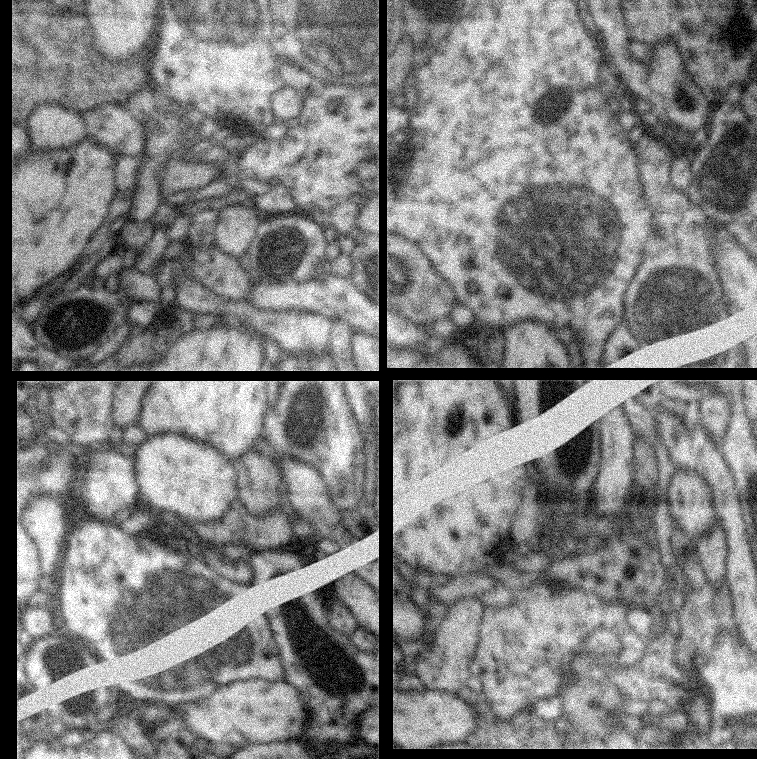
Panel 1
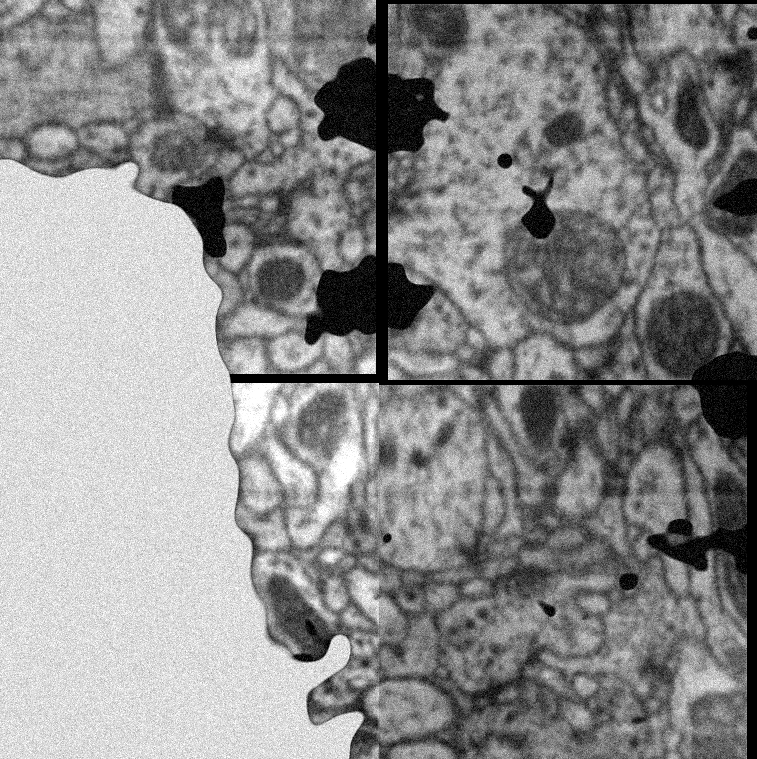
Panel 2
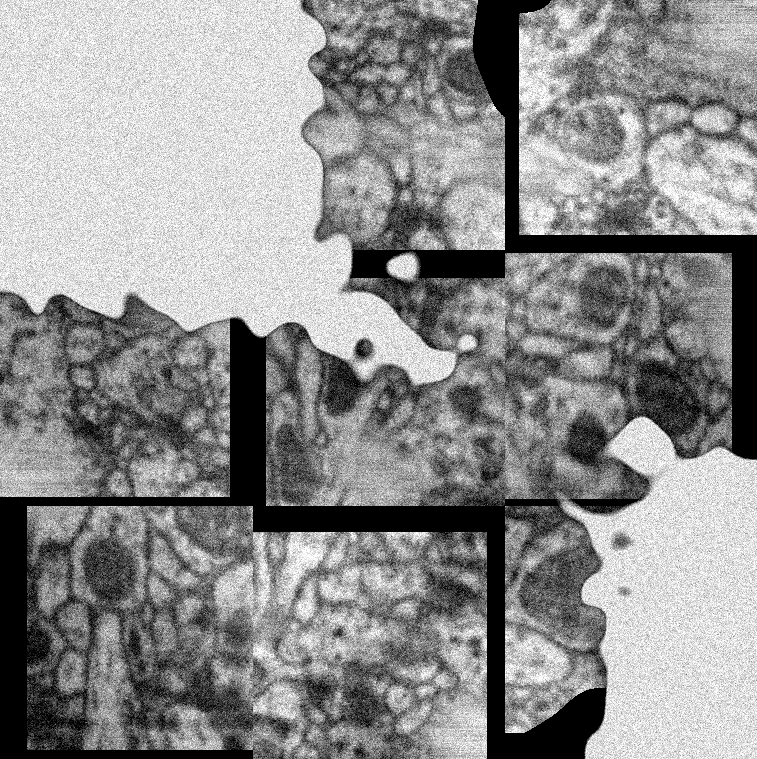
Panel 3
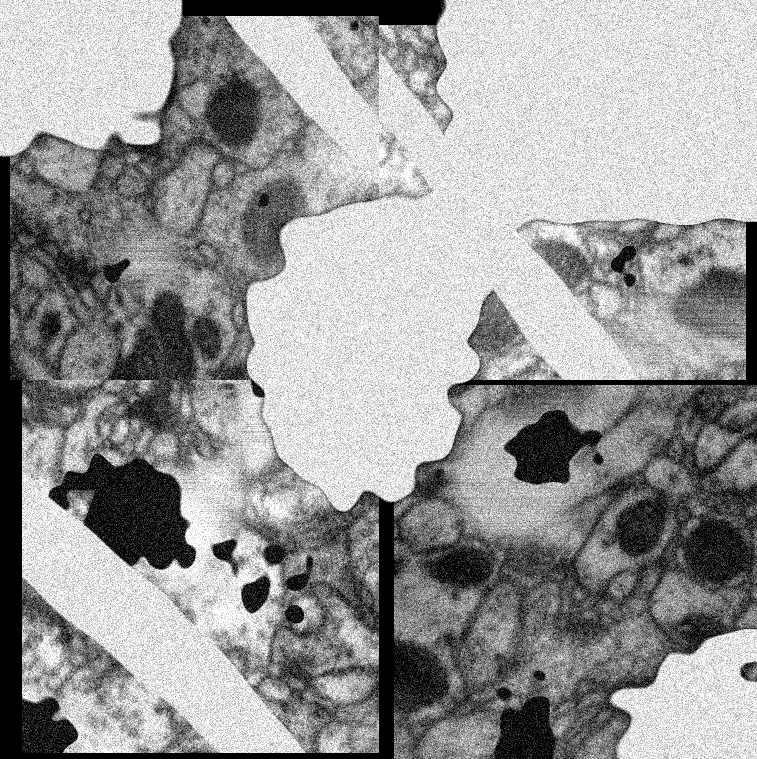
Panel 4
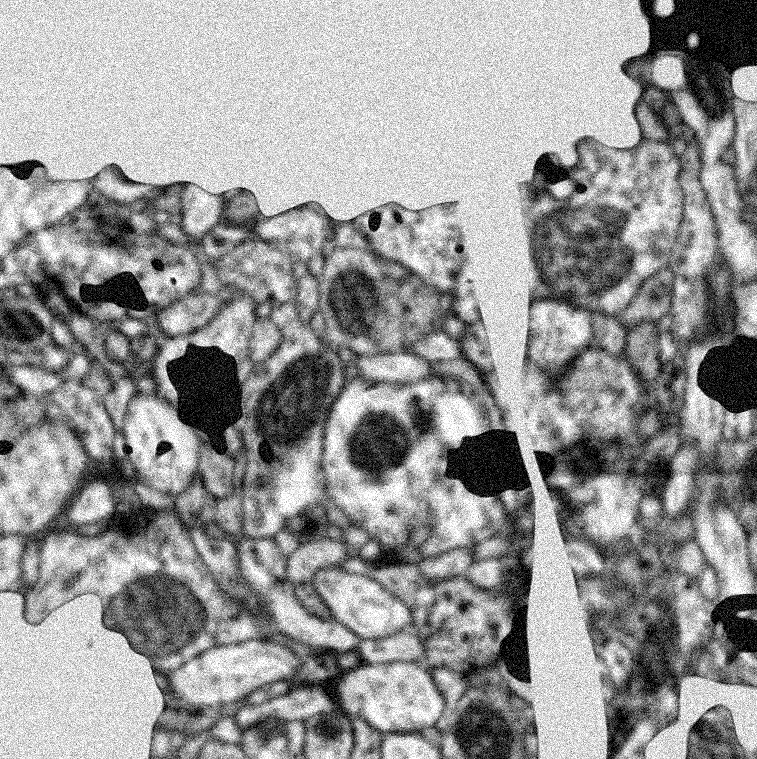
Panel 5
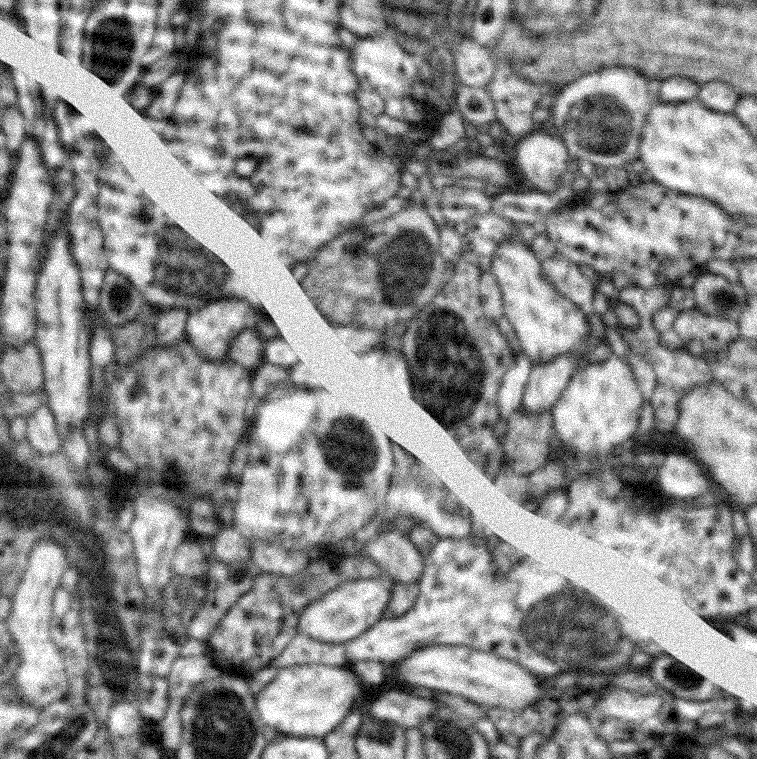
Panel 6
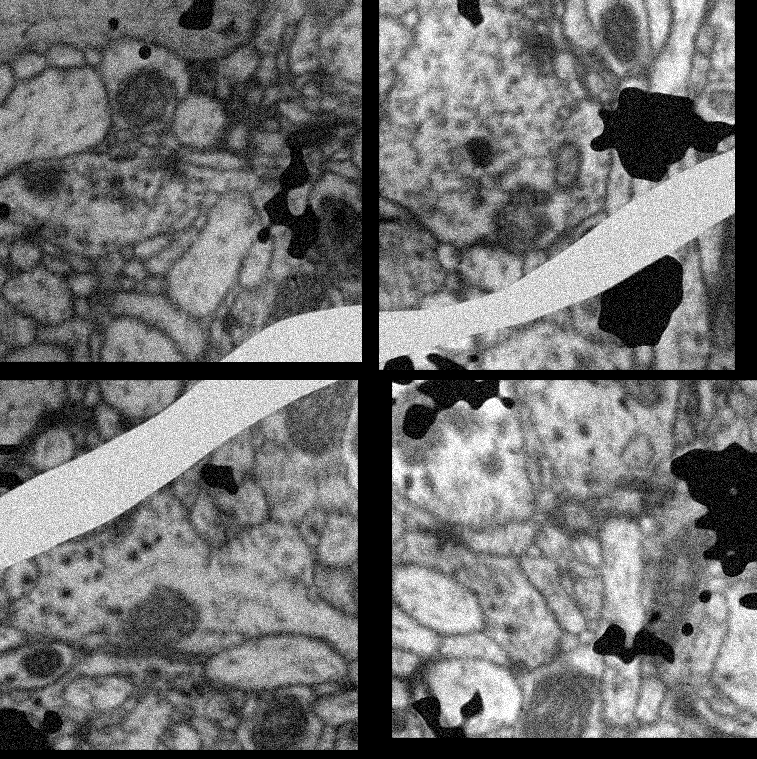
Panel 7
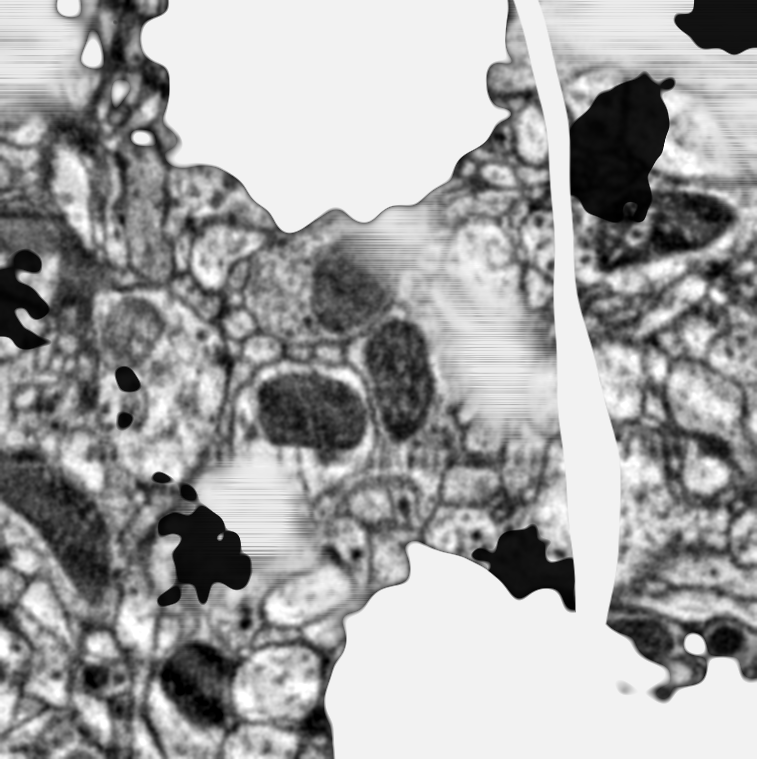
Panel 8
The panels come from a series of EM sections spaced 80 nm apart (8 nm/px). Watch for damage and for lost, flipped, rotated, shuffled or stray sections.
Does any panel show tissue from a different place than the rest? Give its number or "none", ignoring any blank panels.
4

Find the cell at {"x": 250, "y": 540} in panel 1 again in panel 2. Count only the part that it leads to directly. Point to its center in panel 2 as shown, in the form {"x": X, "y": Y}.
{"x": 269, "y": 533}

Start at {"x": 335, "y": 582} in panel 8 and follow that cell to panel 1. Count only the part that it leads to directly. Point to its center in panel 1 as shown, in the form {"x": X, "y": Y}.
{"x": 398, "y": 617}

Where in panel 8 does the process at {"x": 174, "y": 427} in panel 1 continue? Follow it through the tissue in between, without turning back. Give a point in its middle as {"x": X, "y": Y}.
{"x": 480, "y": 257}

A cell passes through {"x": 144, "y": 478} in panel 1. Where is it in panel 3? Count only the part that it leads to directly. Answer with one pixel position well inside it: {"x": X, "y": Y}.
{"x": 349, "y": 204}

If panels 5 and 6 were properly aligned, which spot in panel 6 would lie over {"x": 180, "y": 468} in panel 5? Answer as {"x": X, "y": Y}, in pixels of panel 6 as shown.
{"x": 574, "y": 448}

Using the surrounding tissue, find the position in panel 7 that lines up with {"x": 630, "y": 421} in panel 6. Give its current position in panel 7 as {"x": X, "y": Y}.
{"x": 107, "y": 400}

